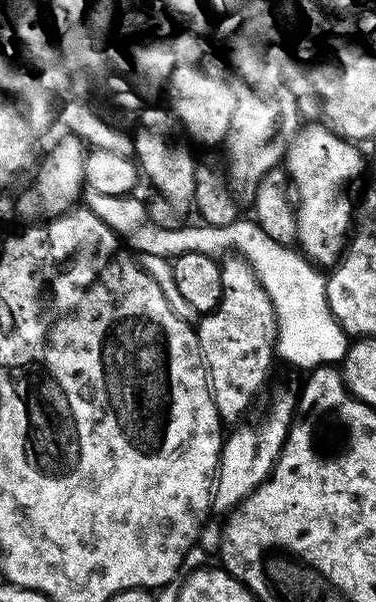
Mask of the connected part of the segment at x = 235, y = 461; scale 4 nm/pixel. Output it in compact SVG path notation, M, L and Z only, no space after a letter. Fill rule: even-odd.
M288 390L280 391L272 400L272 414L257 429L239 425L231 435L225 437L218 474L215 476L214 495L211 496L211 511L220 516L229 515L267 479L280 450L287 438L287 432L296 411L296 398Z

